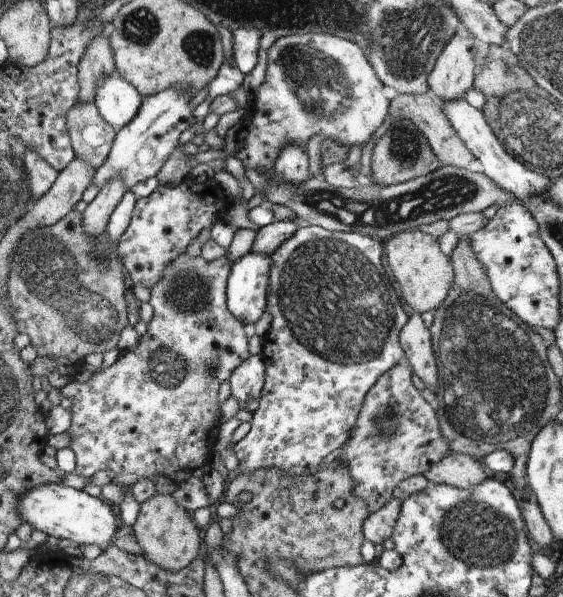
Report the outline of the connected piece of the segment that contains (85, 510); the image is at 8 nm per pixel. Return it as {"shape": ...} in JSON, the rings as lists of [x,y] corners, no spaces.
{"shape":[[[64,483],[40,484],[24,492],[18,500],[18,514],[22,523],[30,524],[32,529],[60,540],[72,540],[80,548],[85,544],[95,544],[105,551],[116,536],[116,514],[108,501],[100,500],[100,496],[90,496],[82,489],[68,488]]]}

